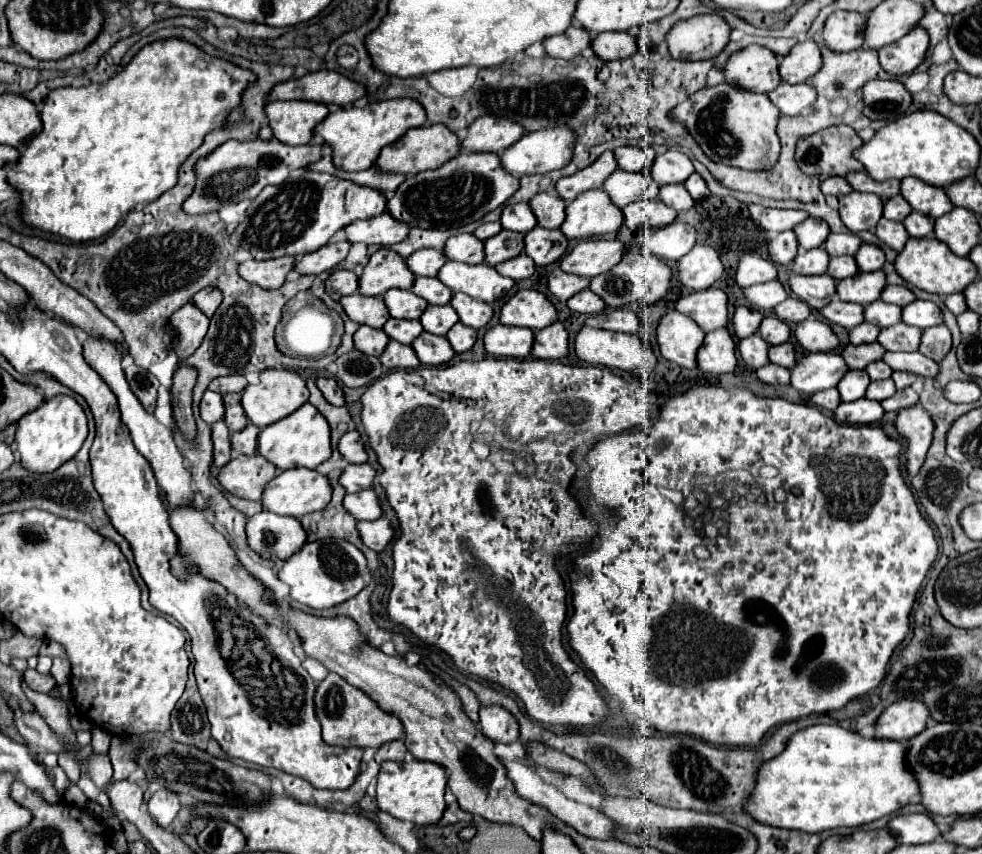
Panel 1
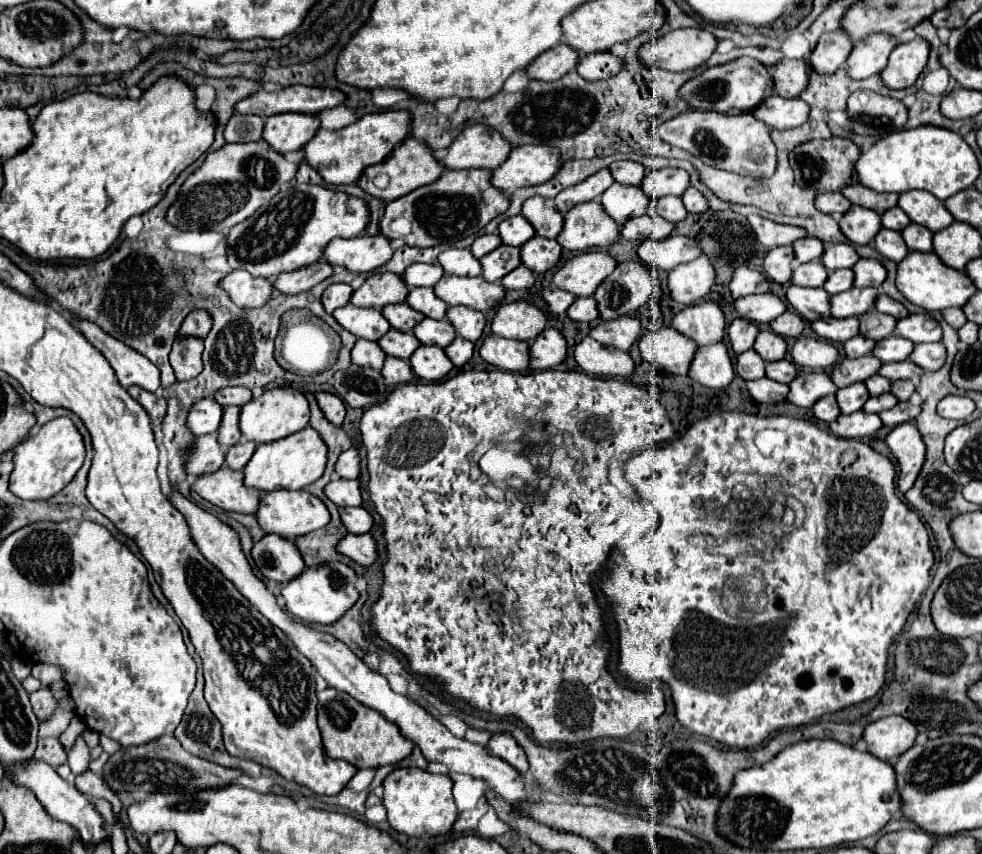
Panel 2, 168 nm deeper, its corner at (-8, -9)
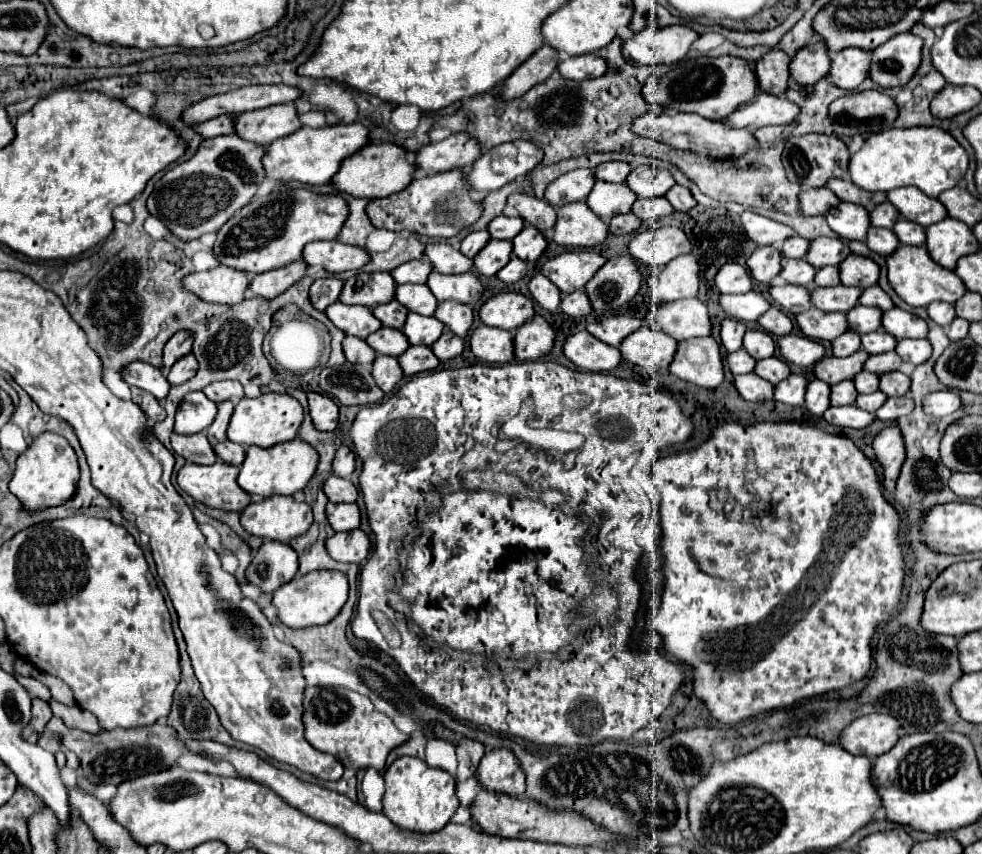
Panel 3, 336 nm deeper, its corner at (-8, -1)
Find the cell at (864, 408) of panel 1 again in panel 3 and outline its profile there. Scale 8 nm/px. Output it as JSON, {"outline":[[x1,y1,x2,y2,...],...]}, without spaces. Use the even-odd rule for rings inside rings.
{"outline":[[844,405,844,407,830,407,824,413,824,419,838,427,852,427,852,429,864,429,874,421,872,413,866,413,858,409,856,405]]}

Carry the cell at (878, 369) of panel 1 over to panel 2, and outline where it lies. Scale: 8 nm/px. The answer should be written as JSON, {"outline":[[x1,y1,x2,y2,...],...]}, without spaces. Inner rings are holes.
{"outline":[[872,375,864,381,866,389,870,395,882,395,882,393,888,393,890,391,890,381,882,375]]}

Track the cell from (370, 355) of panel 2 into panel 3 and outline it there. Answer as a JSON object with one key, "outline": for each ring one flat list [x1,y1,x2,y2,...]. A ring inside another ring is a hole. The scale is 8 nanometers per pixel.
{"outline":[[348,335,342,341,342,347,344,347,344,355,350,363,374,363,374,359,376,359,376,351,364,339]]}

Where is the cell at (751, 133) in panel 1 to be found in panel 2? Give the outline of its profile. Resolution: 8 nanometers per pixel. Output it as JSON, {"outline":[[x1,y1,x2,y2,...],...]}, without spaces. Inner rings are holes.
{"outline":[[684,111,684,113,676,115,674,119,664,121,658,127,656,135,660,141,680,147,680,149,692,153,694,157,702,159,706,165,716,167,716,169,724,169,724,171,732,171,732,173,748,175,748,177,772,177,776,171,776,147,770,139,770,129,762,121,756,121,750,113,722,115,716,111]]}

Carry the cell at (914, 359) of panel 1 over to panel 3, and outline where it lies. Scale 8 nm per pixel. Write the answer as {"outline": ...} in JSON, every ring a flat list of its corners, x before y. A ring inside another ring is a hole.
{"outline":[[888,351,888,353,880,353,880,355,870,355,870,359,864,363,864,369,882,375,882,373,900,369,900,365,902,365,902,359,898,357,898,353]]}

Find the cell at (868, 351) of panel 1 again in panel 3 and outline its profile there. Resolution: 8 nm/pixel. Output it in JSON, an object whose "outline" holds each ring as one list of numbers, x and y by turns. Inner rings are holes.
{"outline":[[860,349,860,351,856,351,854,355,844,357,844,359,826,357,826,359,822,359,822,361,816,365,814,375,816,375,818,379,826,381,828,385,836,385,836,383,840,383,840,381,844,381,844,379,852,379,856,373,860,373,868,357,870,357,870,355,868,355,864,349]]}

